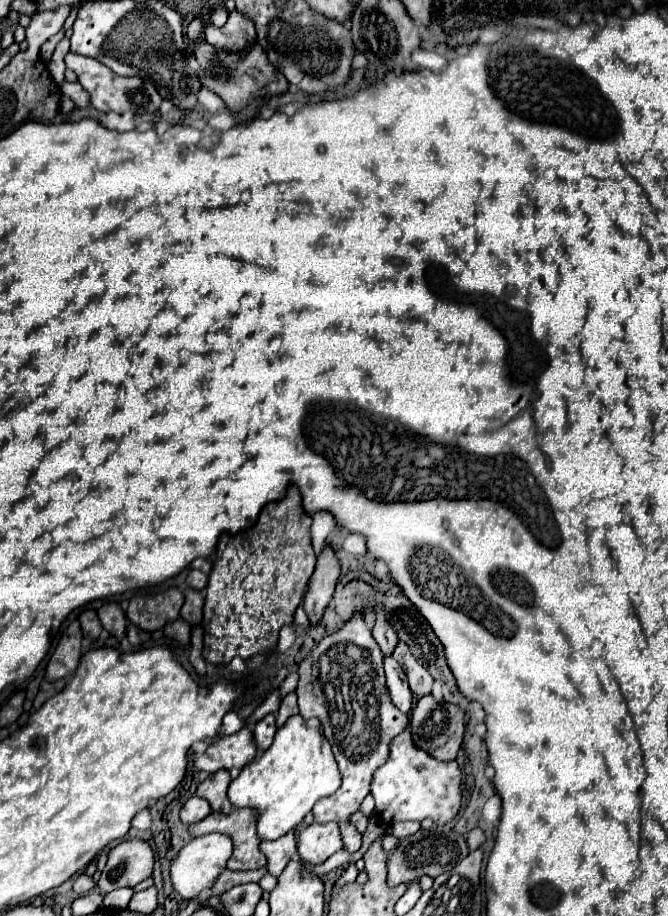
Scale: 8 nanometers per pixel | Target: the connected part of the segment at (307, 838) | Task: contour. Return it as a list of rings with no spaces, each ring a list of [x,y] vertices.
[[[312,824],[312,826],[300,826],[298,832],[298,858],[306,864],[324,864],[334,852],[342,850],[342,838],[338,824]]]

